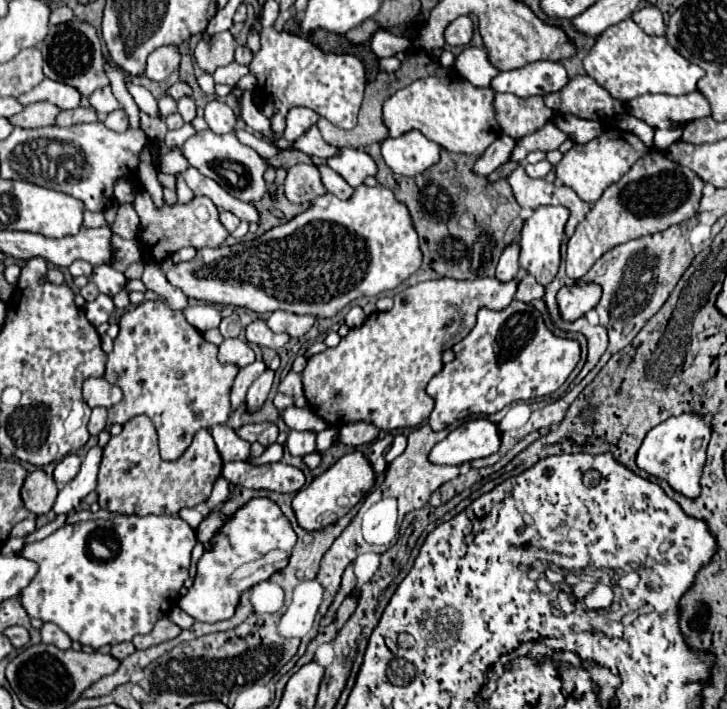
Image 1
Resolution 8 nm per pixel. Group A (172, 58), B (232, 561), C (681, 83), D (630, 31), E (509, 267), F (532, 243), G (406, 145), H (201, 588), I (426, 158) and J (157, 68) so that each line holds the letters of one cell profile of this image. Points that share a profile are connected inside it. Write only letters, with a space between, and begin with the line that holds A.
A J
B H
C D
E
F
G I

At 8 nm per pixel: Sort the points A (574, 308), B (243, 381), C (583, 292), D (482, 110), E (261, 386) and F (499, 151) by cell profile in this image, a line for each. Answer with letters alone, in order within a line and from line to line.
A C
B
D
E
F

